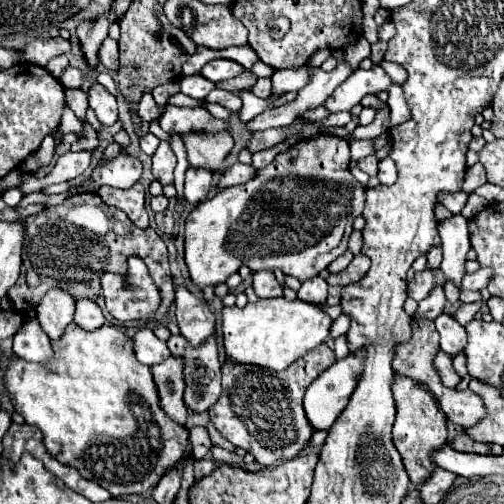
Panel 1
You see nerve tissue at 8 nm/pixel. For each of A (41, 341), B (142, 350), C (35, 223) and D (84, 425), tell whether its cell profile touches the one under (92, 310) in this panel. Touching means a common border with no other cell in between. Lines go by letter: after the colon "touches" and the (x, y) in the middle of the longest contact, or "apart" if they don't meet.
A: apart
B: apart
C: touches (89, 300)
D: touches (88, 330)

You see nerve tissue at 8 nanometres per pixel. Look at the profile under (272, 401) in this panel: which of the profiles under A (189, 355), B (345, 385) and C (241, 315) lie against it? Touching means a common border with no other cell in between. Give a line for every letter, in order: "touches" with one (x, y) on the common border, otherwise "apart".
A: touches (221, 389)
B: touches (304, 394)
C: touches (273, 369)

